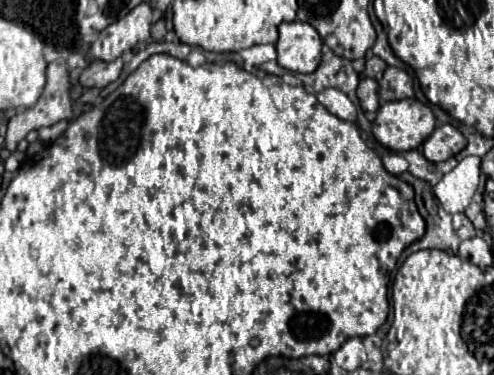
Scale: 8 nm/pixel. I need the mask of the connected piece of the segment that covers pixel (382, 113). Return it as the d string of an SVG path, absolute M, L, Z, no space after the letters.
M416 98L384 102L372 124L376 140L394 150L406 152L418 148L434 130L436 118L432 110Z

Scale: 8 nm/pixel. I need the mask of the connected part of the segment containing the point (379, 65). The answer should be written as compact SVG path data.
M372 56L370 60L366 60L364 76L368 76L368 78L374 78L374 80L380 80L380 76L382 76L384 68L386 68L386 62L384 62L382 58L378 58L378 56Z

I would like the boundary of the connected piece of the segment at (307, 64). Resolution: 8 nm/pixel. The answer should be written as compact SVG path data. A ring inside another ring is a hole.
M282 22L278 26L278 64L296 74L310 74L322 58L322 38L308 22Z

